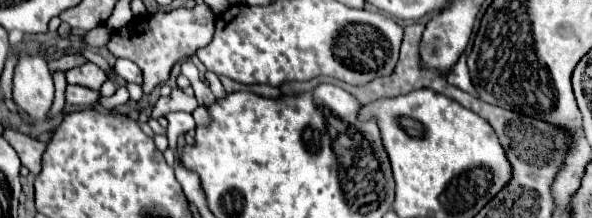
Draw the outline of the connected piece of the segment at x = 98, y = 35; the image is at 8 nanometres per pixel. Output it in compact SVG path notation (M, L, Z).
M105 25L99 26L91 31L89 31L83 39L84 44L89 44L96 47L105 46L112 35L112 31L108 29Z

